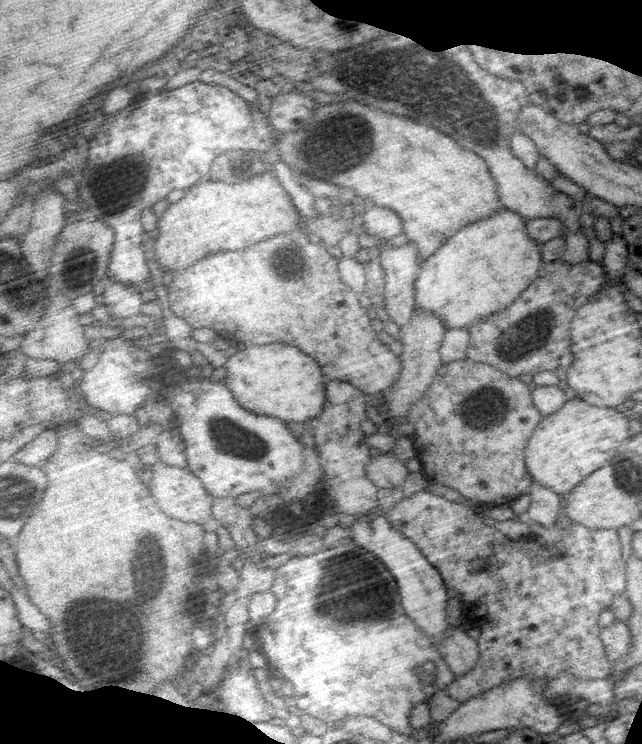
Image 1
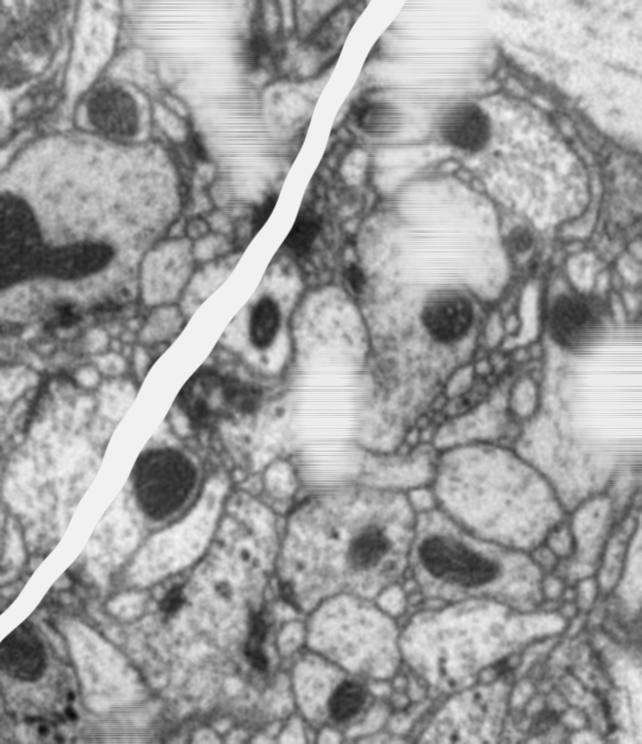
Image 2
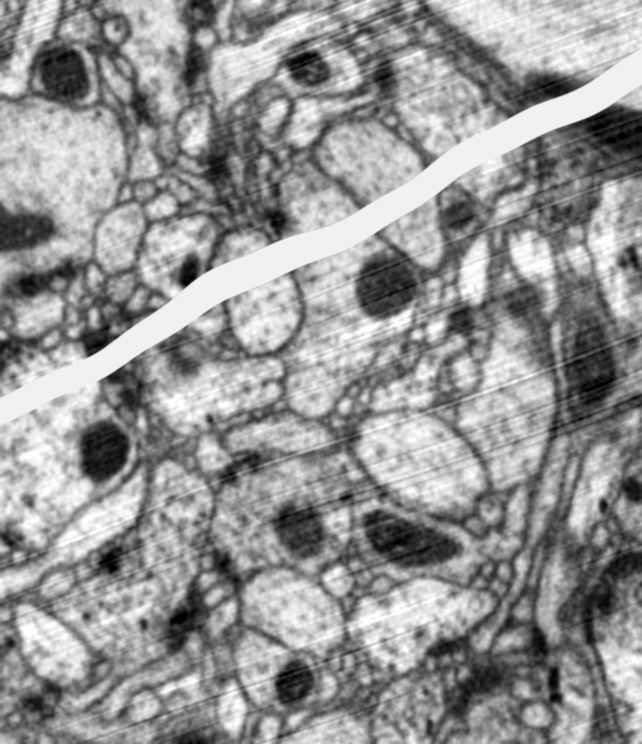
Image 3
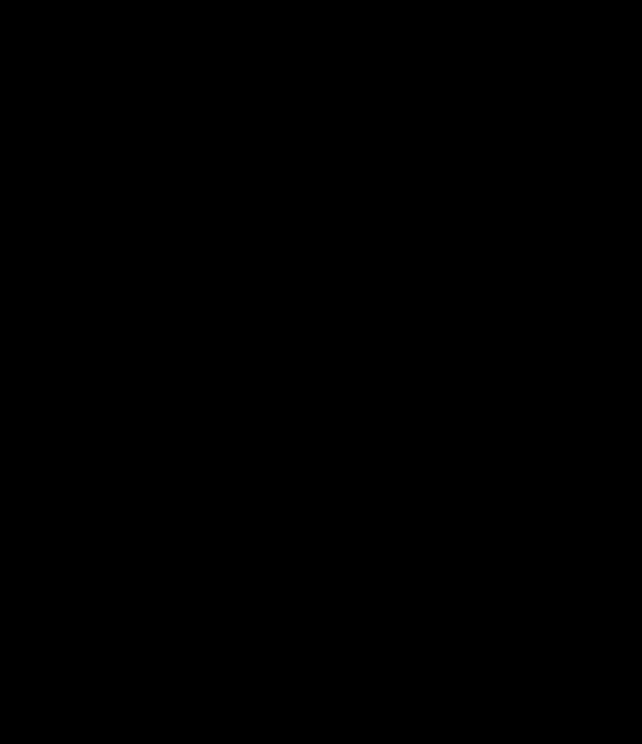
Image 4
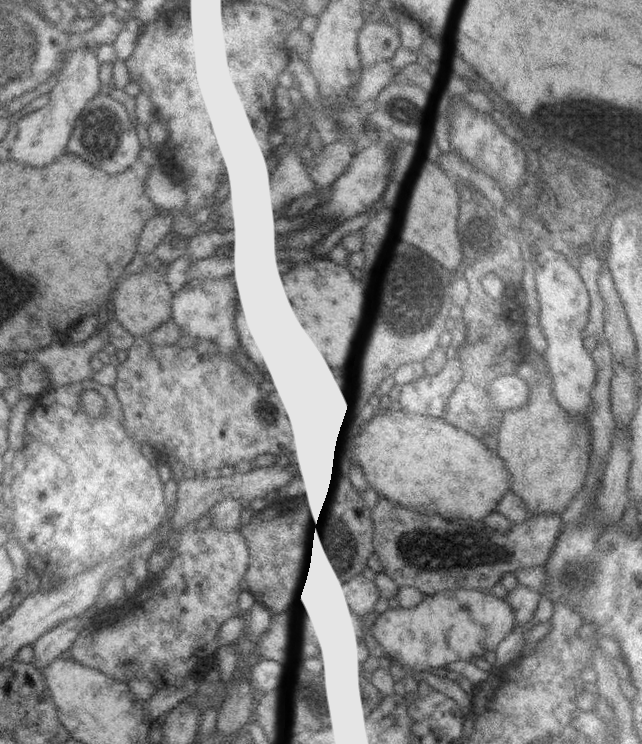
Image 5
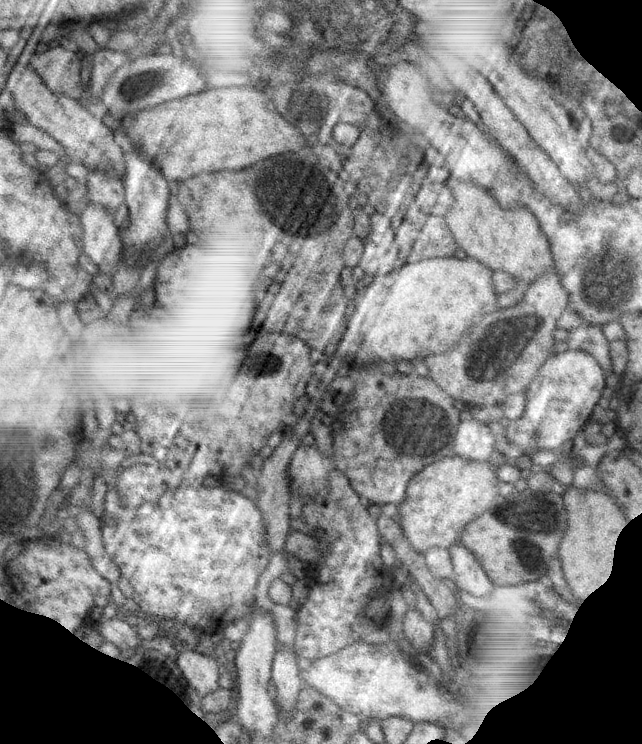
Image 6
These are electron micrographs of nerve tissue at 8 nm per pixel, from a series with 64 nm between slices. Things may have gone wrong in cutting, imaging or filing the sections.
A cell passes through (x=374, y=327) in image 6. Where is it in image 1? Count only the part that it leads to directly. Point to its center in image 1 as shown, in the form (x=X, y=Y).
(x=480, y=271)

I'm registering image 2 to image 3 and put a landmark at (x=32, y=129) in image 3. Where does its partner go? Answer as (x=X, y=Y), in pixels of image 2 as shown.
(x=78, y=165)

